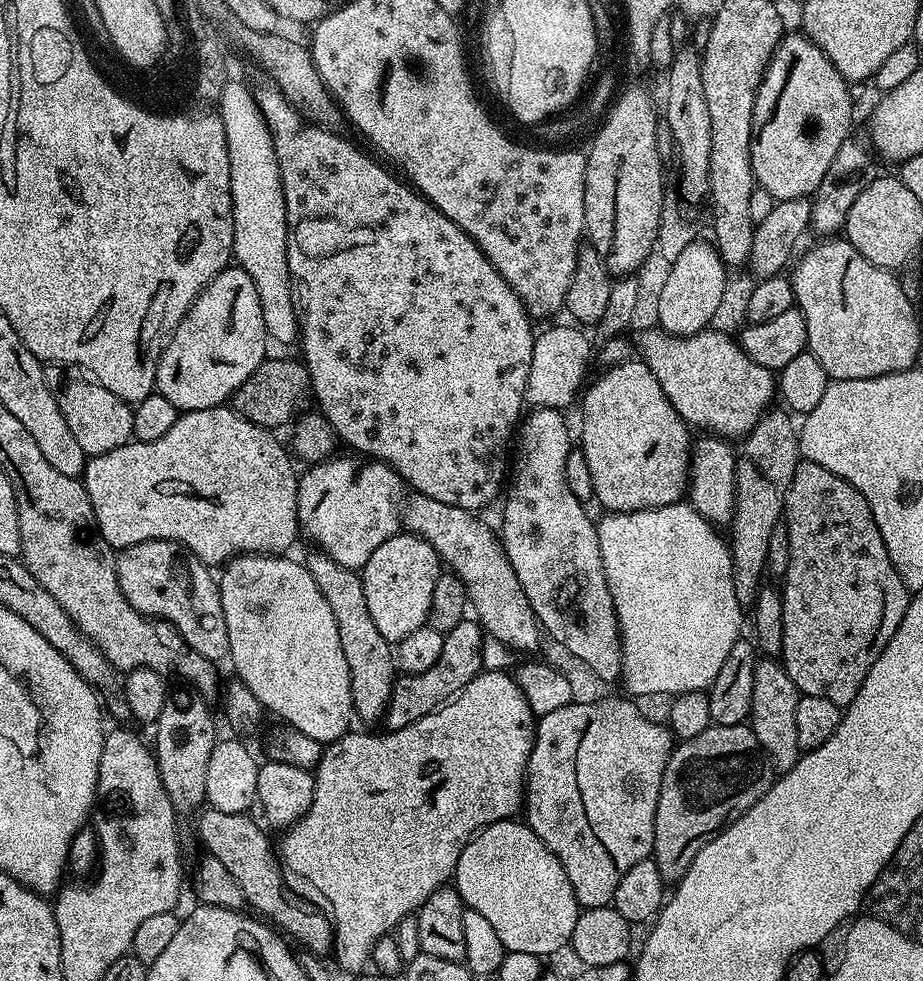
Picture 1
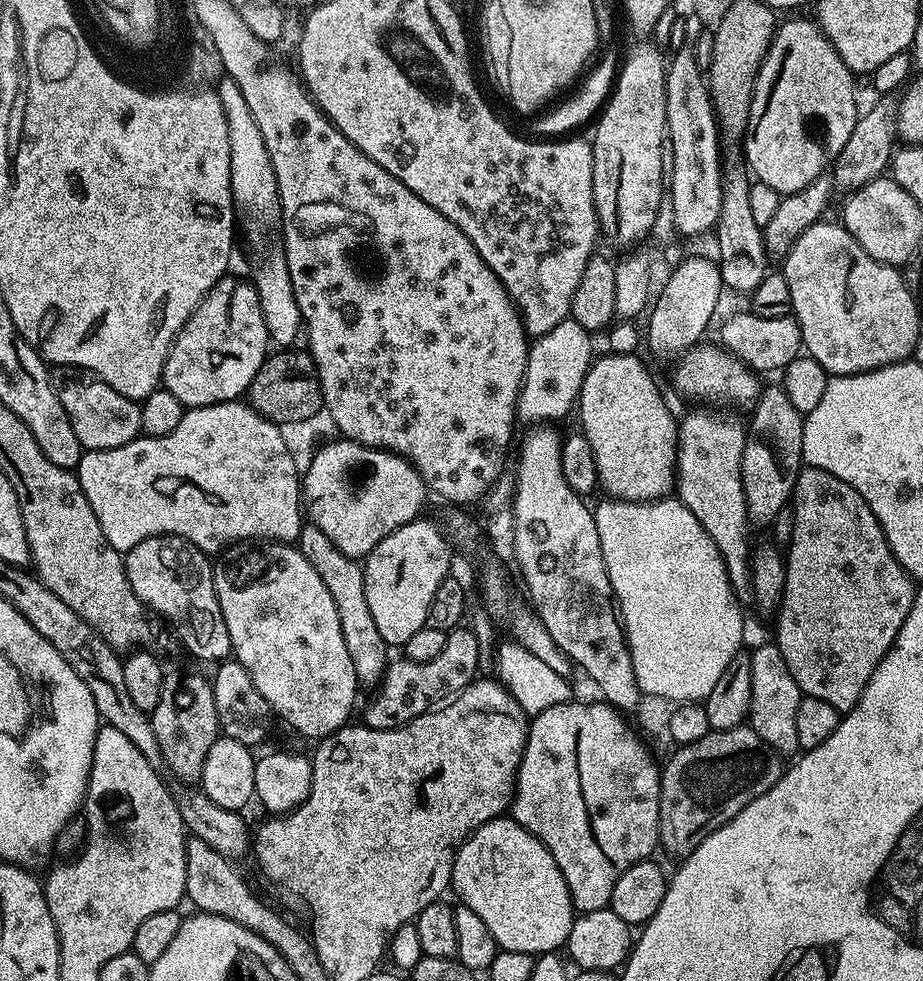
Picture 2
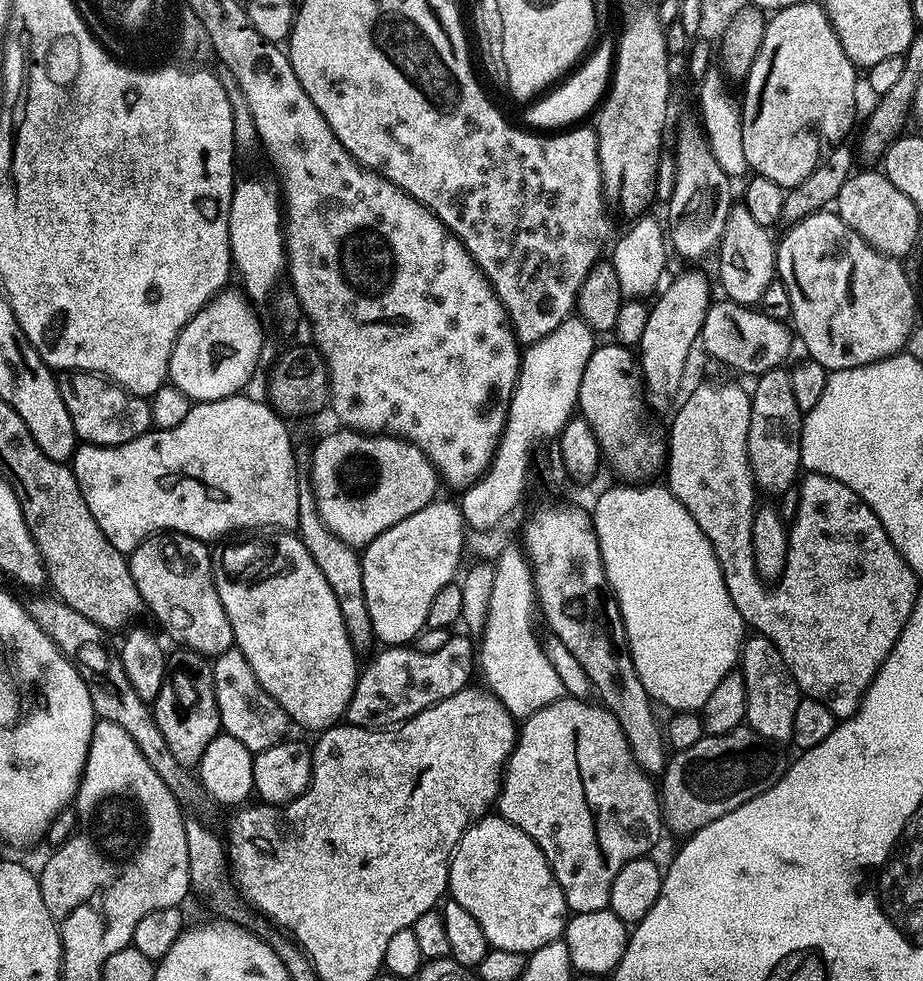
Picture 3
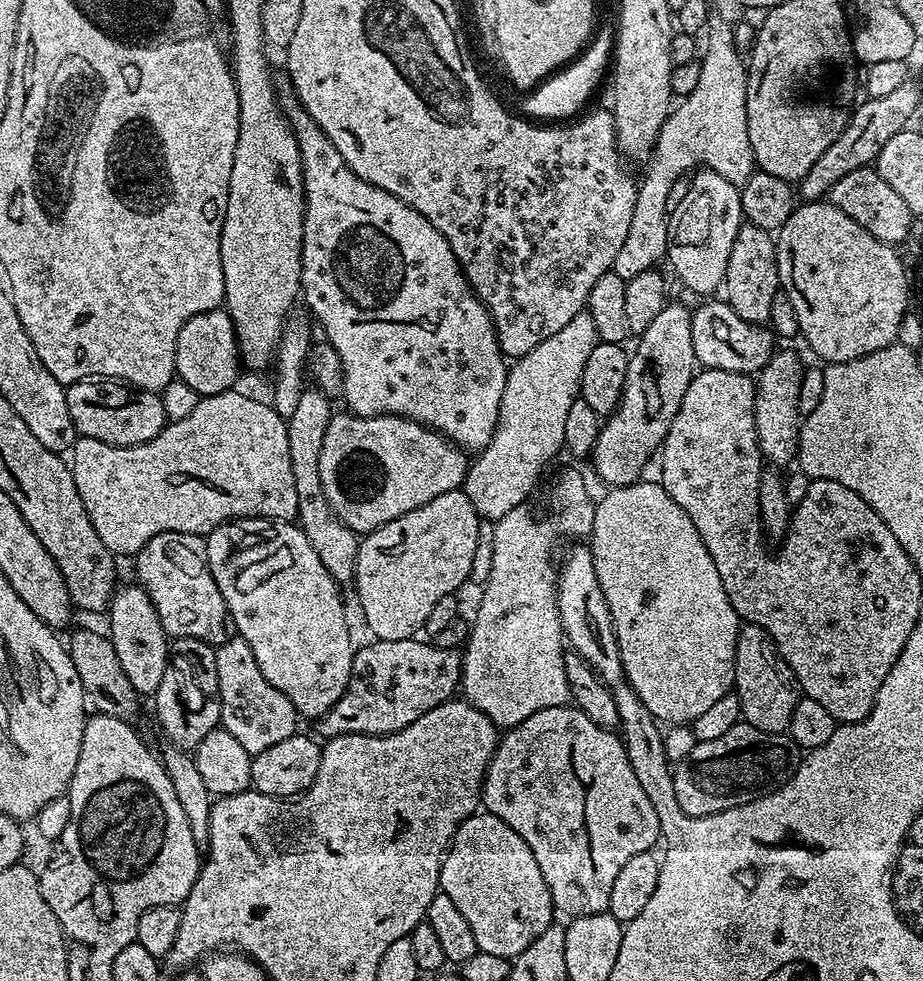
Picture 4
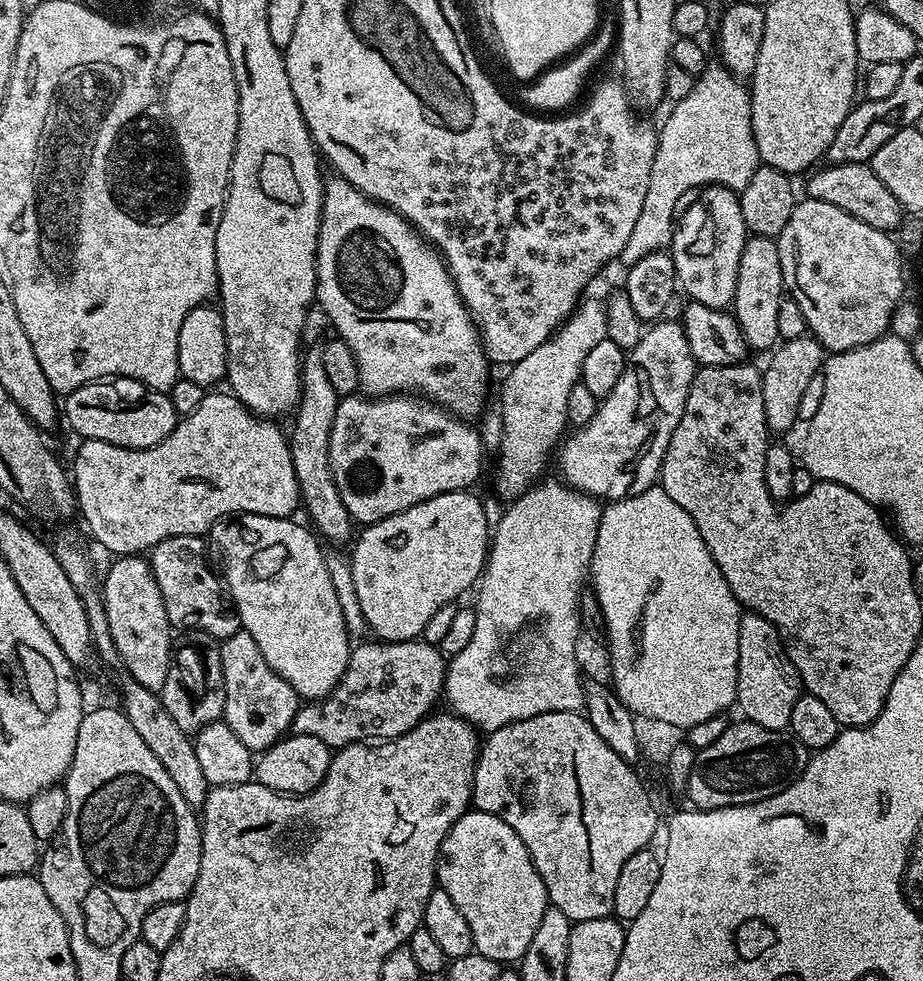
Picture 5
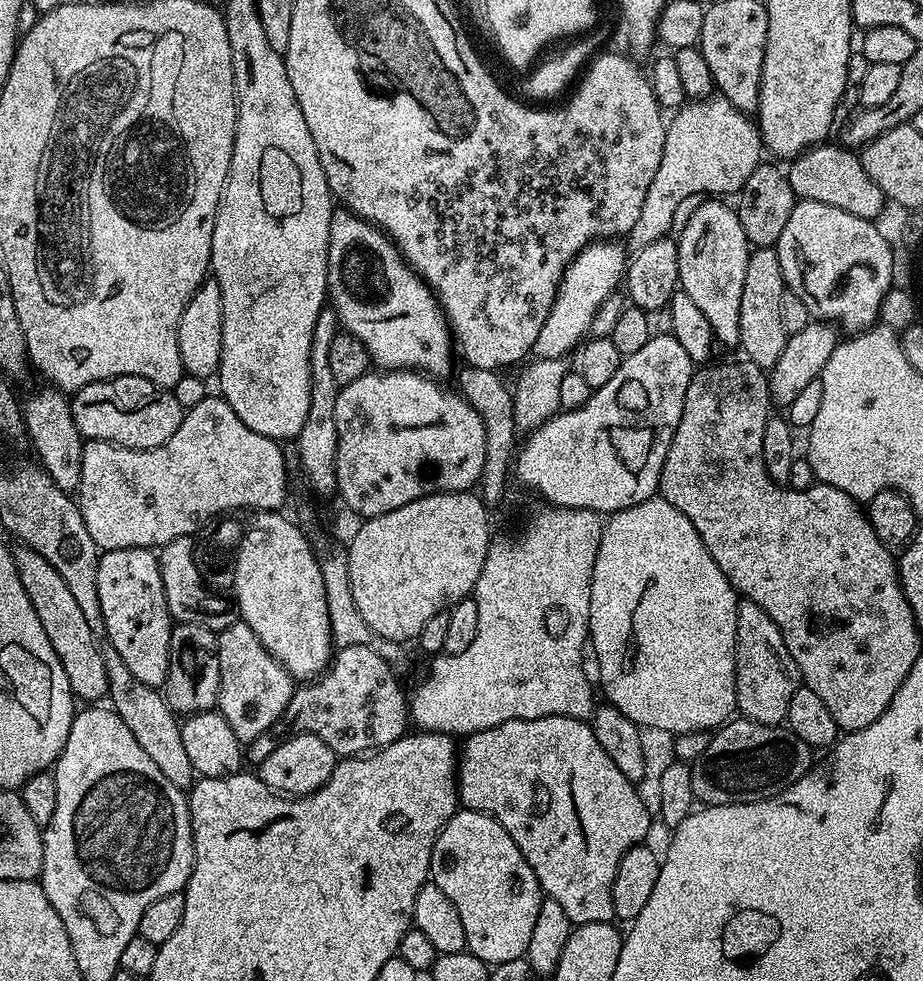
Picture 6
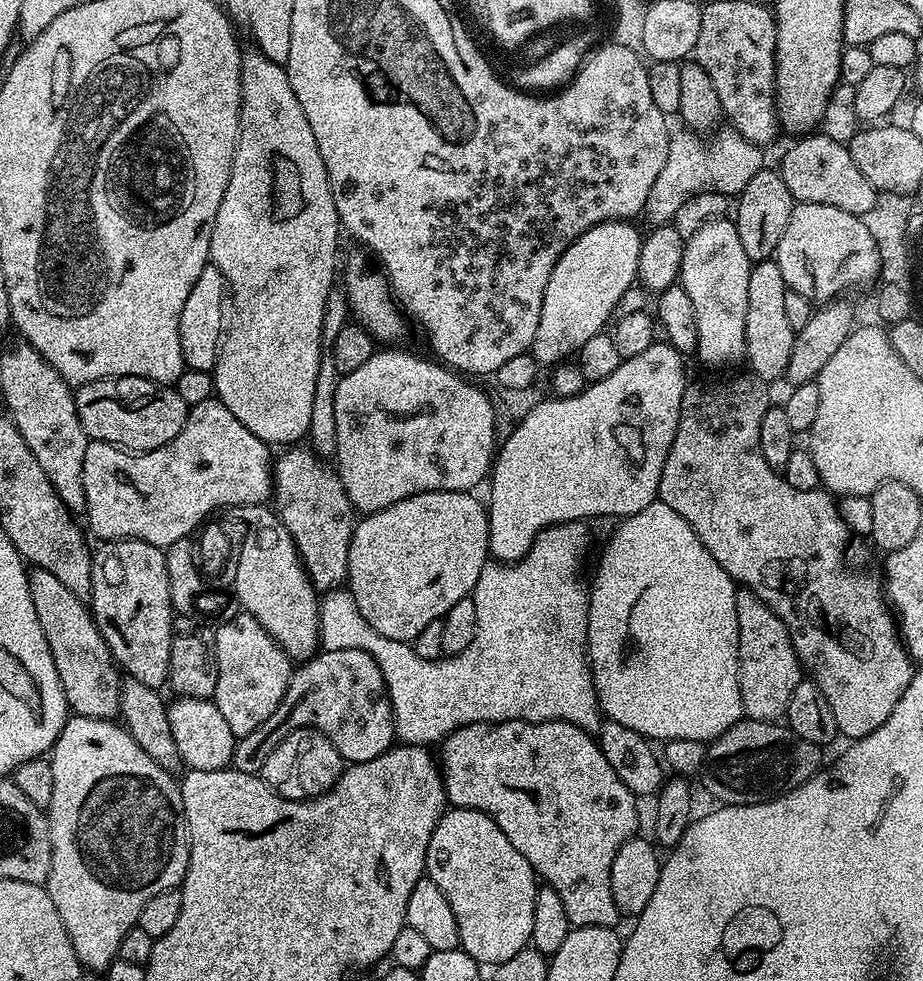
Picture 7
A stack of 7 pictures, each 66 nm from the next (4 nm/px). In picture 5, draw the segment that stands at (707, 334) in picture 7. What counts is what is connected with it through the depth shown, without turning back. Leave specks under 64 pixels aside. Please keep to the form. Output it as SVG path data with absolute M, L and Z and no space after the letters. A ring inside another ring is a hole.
M702 187L691 197L687 208L679 213L672 232L670 251L677 285L688 295L689 301L717 310L729 307L738 280L738 258L746 229L742 218L740 197L724 187Z

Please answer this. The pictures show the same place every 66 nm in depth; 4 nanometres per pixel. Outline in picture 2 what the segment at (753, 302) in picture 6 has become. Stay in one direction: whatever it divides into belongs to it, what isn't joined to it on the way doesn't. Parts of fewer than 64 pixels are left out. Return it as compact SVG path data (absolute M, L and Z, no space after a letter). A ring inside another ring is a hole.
M729 183L725 187L724 205L720 211L720 221L714 229L715 236L716 248L720 251L718 267L723 287L751 294L763 282L764 276L769 271L770 257L764 246L764 233L758 226L758 222L754 222L752 211L750 211L747 183Z

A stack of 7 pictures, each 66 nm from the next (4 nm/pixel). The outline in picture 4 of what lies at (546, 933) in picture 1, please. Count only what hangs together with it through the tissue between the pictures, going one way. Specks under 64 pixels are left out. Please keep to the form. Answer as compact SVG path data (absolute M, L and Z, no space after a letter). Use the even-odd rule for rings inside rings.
M477 814L461 822L444 854L440 891L462 910L466 922L470 922L470 930L474 930L477 949L486 954L515 958L554 922L552 895L546 886L546 878L542 878L542 870L538 870L538 862L534 862L534 854L530 854L530 846L526 846L526 842L522 842L522 838L518 838L518 834L497 816Z

